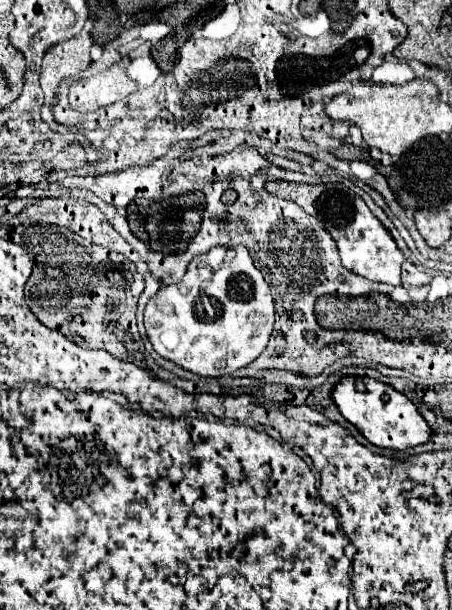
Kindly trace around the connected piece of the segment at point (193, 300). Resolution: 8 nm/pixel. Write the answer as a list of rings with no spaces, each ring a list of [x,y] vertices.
[[[213,247],[203,255],[197,255],[183,279],[175,285],[161,287],[145,307],[145,329],[149,341],[161,357],[175,361],[179,367],[203,377],[231,375],[233,371],[255,361],[267,347],[275,323],[275,305],[269,285],[261,271],[253,265],[247,247]]]

